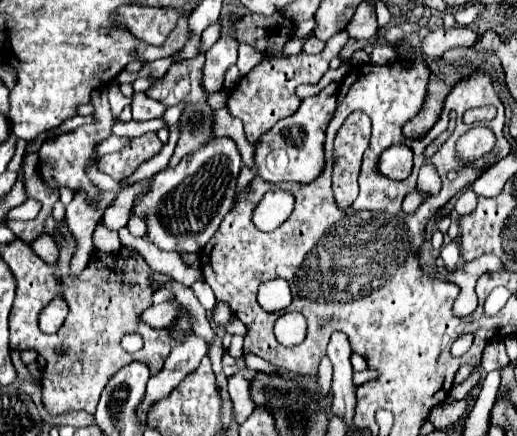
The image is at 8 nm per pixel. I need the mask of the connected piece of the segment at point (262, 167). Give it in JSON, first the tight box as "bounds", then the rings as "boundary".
{"bounds":[234,83,336,205],"boundary":[[[330,83],[326,89],[320,91],[320,95],[308,97],[302,101],[300,109],[286,117],[280,119],[268,133],[260,137],[254,145],[254,163],[250,167],[242,167],[240,177],[236,183],[236,195],[234,205],[236,205],[240,195],[247,190],[243,190],[254,177],[262,177],[264,181],[276,185],[282,181],[298,181],[298,183],[310,183],[316,179],[324,167],[324,131],[326,125],[336,109],[336,83]]]}

